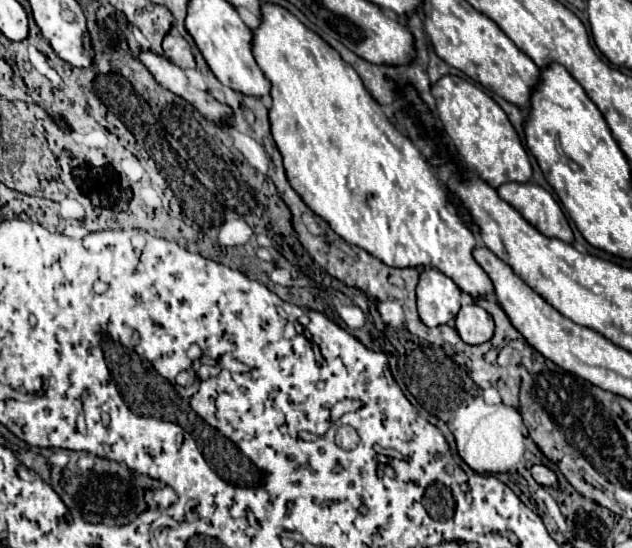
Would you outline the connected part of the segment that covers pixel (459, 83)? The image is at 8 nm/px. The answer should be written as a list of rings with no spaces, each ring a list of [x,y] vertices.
[[[443,76],[437,84],[431,86],[431,94],[435,96],[437,102],[441,128],[457,148],[465,166],[469,166],[493,188],[499,188],[507,180],[511,182],[531,180],[533,168],[527,150],[523,148],[519,134],[515,132],[507,114],[499,108],[499,104],[491,96],[487,96],[479,86],[459,76]]]

